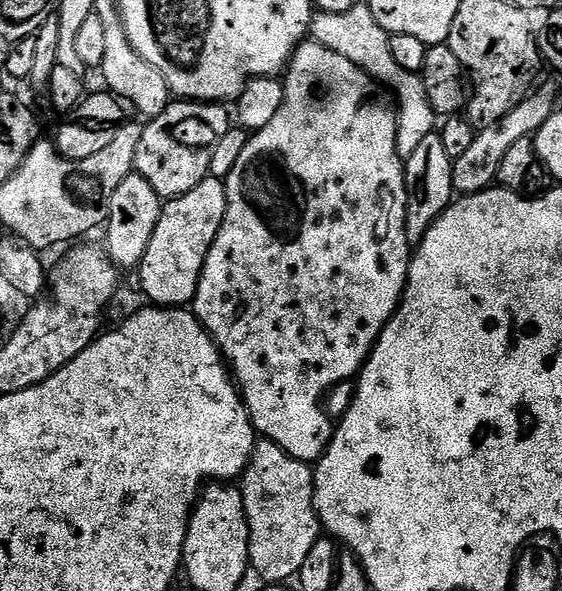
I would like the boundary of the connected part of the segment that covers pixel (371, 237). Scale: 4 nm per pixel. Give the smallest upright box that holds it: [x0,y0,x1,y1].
[192,41,412,465]

